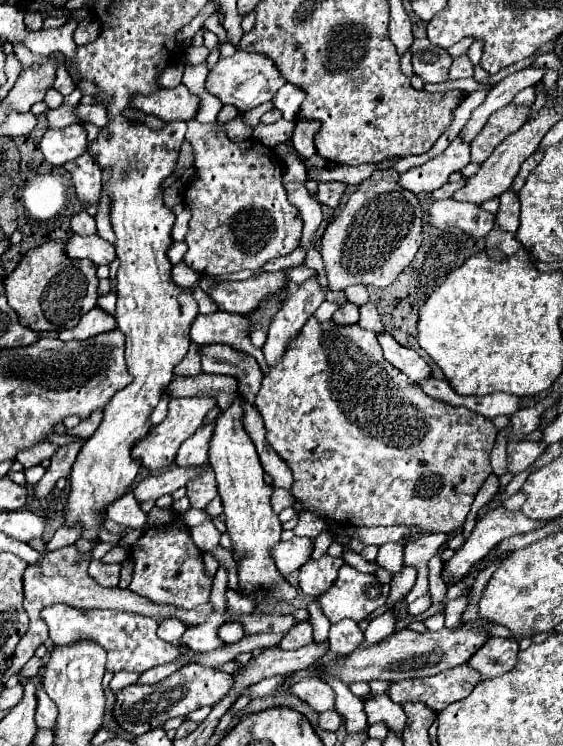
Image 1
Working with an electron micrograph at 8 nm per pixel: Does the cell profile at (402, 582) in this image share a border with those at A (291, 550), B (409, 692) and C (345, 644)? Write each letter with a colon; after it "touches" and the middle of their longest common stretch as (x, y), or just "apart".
A: apart
B: apart
C: apart

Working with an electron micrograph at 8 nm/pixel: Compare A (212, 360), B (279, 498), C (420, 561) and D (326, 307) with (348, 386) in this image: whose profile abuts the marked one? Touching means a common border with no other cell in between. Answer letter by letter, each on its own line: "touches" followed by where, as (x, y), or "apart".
A: touches (258, 390)
B: touches (292, 496)
C: touches (437, 532)
D: touches (320, 321)

